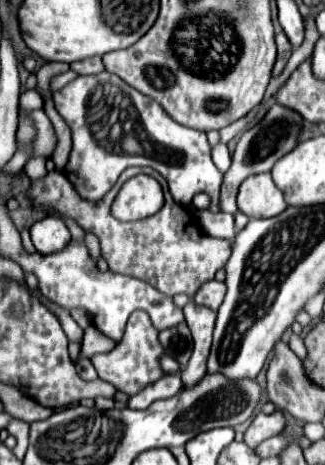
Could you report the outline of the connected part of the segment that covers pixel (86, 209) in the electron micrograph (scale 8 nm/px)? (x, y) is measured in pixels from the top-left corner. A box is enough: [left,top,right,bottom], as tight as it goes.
[31,167,231,297]

